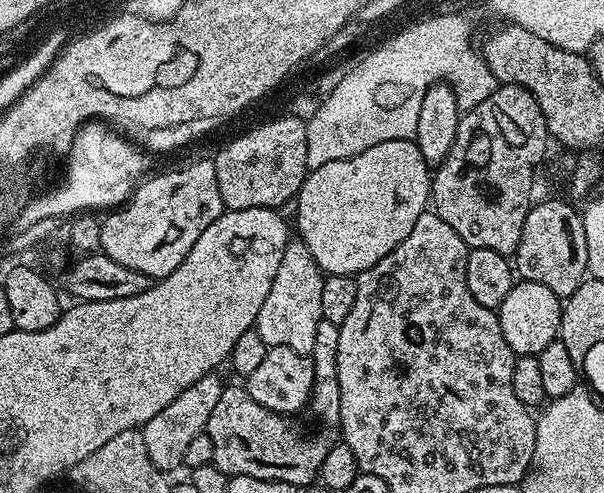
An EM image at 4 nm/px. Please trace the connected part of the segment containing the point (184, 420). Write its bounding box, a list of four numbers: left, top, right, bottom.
[140,373,224,473]

